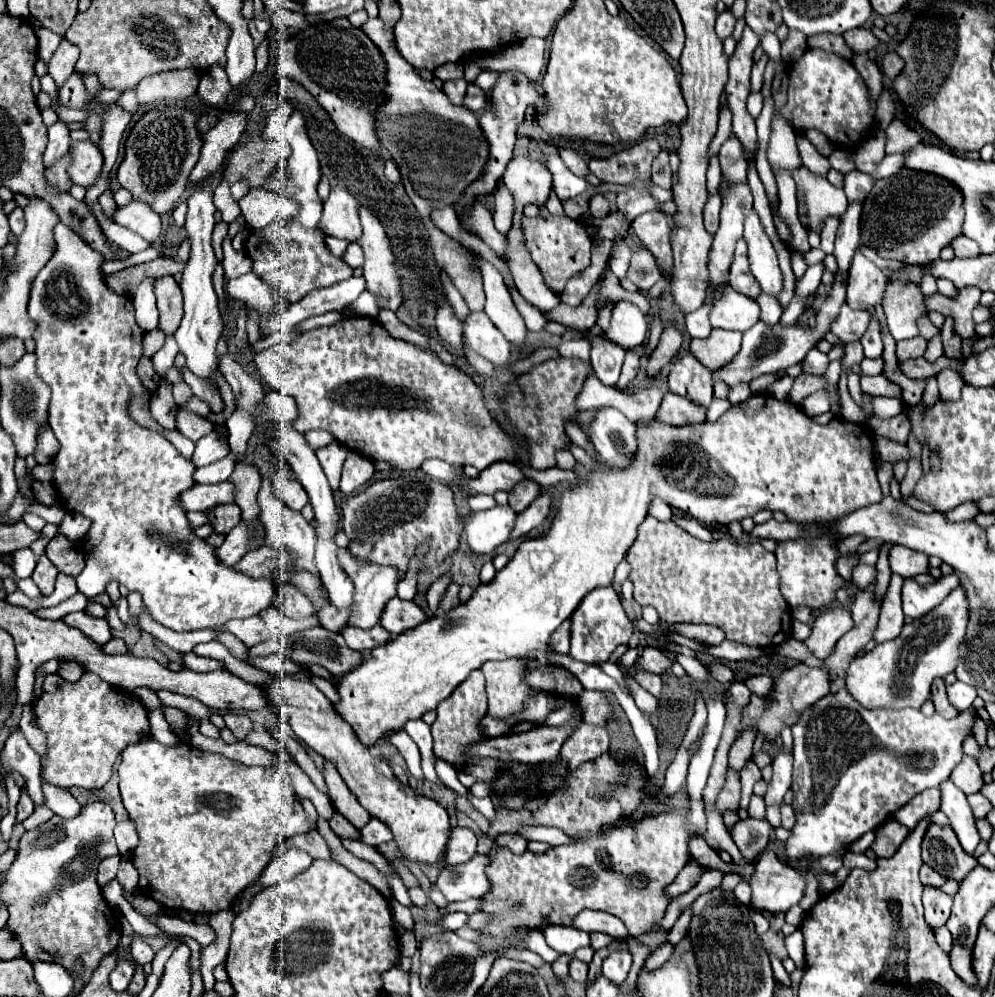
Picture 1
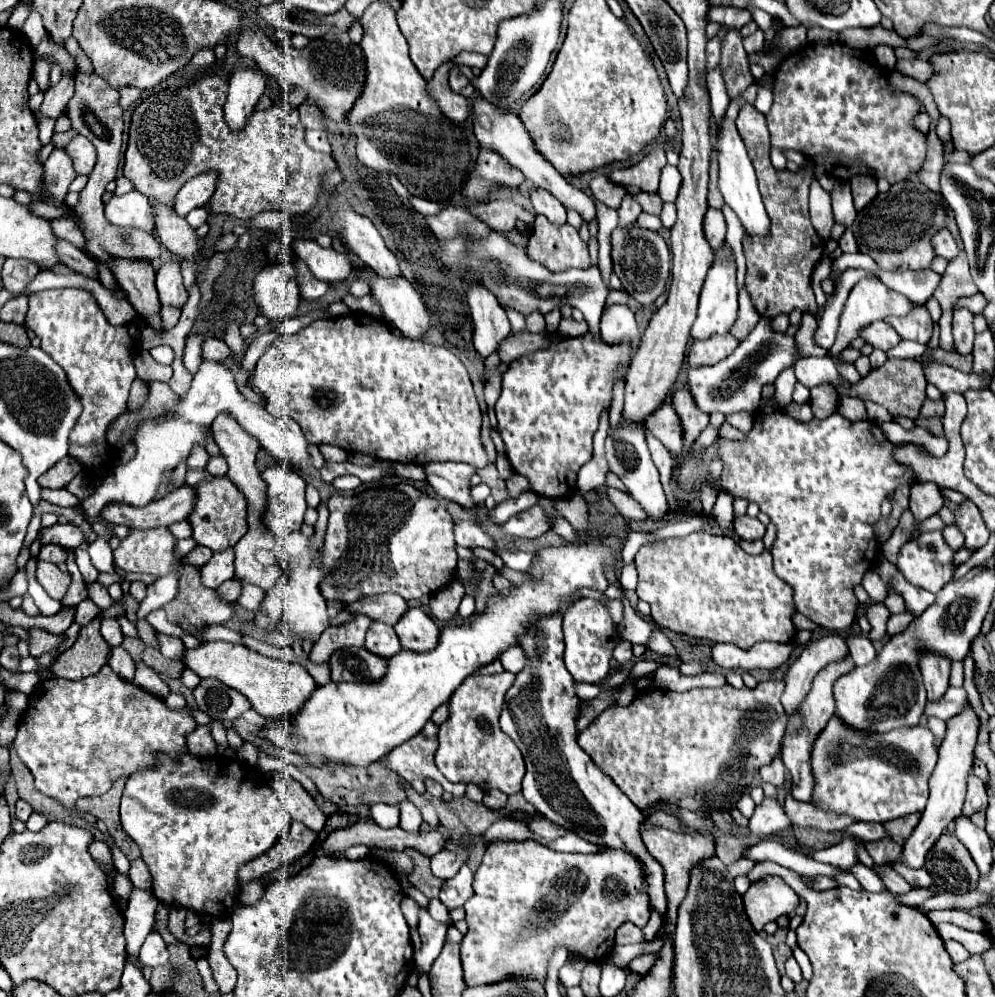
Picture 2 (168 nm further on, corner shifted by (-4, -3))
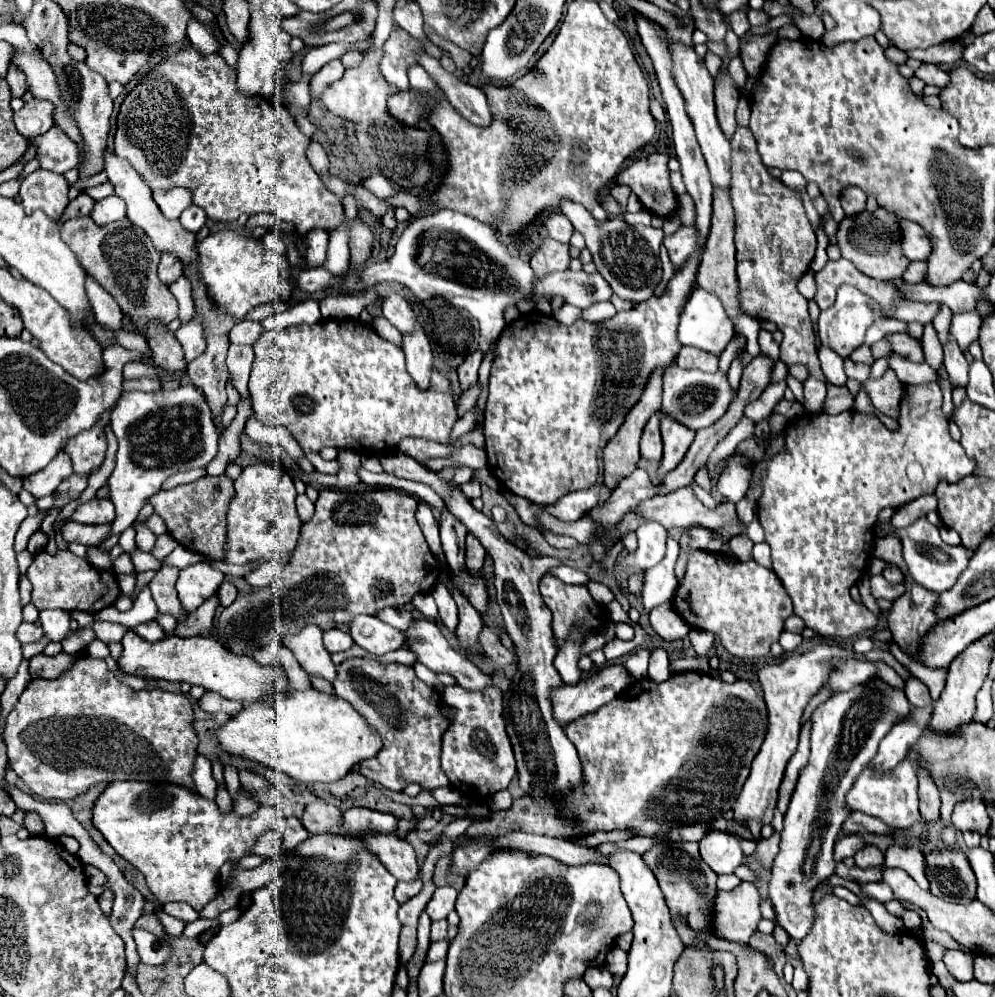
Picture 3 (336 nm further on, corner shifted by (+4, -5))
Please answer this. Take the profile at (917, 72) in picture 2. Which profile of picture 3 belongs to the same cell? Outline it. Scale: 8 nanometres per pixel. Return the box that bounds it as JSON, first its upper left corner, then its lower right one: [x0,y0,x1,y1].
[915,63,949,87]

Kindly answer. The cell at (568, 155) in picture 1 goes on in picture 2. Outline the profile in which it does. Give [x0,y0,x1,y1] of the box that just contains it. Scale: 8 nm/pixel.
[591,177,625,209]

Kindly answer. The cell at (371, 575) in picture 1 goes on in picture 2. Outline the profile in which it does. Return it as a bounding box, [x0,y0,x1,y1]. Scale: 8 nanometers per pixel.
[309,615,371,663]

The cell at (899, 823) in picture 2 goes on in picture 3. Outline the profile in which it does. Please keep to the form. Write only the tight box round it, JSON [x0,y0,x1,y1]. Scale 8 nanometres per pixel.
[835,835,867,861]

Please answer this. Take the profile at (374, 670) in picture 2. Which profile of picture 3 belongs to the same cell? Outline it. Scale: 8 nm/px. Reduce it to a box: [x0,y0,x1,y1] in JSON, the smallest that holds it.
[333,657,449,791]

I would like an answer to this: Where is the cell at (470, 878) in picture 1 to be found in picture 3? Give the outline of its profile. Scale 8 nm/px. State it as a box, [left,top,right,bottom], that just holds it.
[427,885,457,921]

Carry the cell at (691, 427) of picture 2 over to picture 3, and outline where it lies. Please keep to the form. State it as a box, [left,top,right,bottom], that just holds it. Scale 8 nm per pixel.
[659,415,695,479]

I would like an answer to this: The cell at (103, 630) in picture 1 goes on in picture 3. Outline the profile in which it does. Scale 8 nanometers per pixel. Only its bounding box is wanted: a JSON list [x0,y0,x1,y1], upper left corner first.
[91,621,127,643]

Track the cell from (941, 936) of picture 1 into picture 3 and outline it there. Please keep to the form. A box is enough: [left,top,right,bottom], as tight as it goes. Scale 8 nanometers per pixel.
[943,949,973,981]

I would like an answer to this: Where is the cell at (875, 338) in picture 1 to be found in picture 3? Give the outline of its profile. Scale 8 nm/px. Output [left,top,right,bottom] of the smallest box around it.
[845,359,871,381]

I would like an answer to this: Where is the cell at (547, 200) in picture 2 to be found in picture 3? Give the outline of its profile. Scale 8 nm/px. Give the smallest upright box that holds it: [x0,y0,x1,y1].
[543,213,573,243]

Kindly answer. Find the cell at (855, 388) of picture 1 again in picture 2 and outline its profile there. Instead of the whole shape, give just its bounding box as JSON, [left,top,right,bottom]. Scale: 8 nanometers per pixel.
[829,277,915,355]

